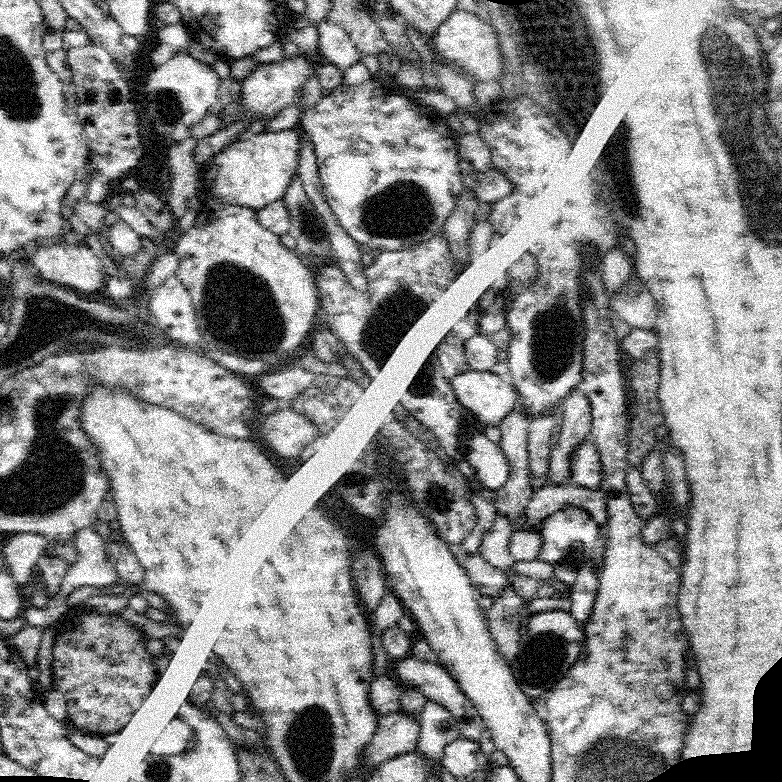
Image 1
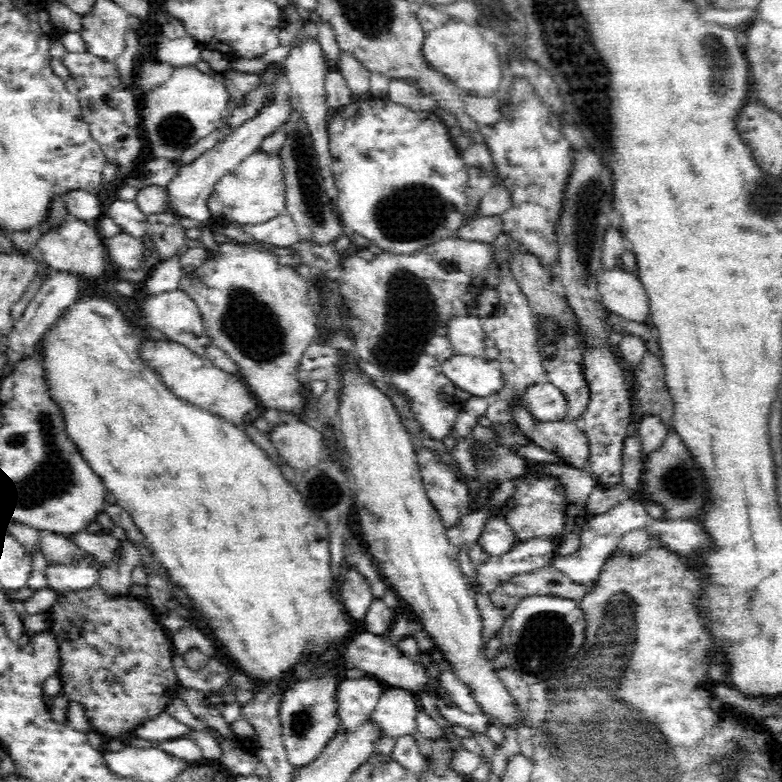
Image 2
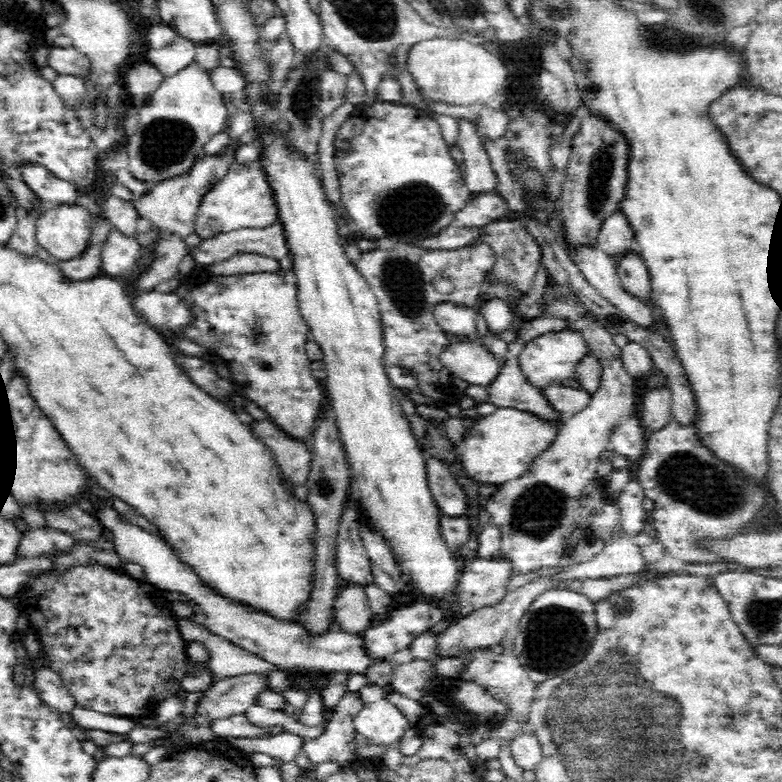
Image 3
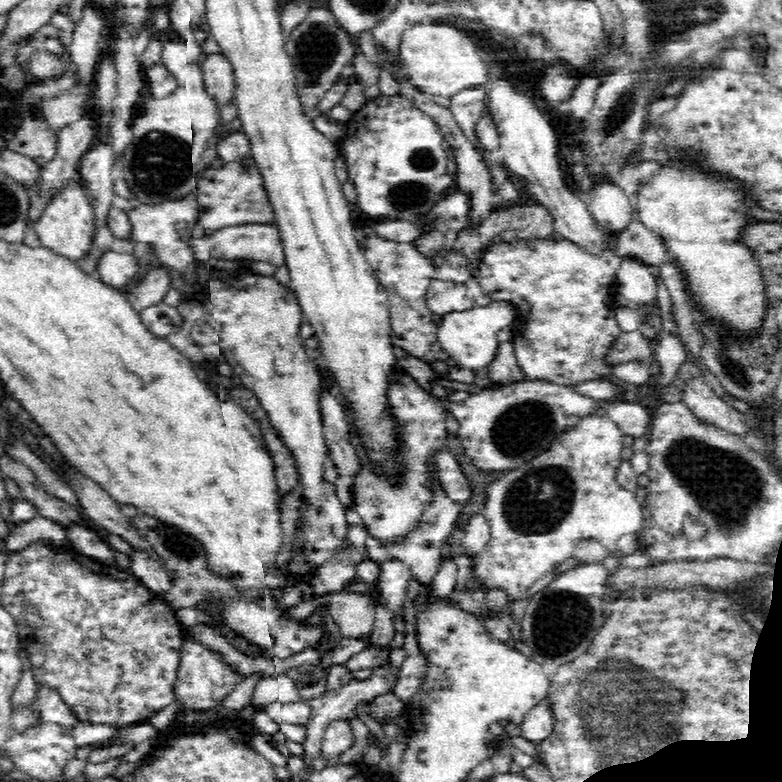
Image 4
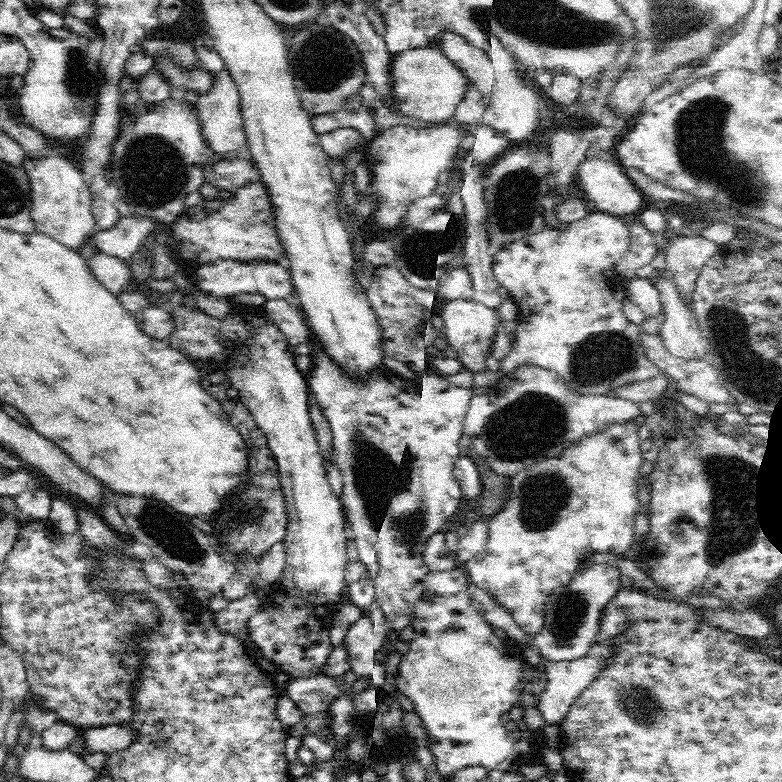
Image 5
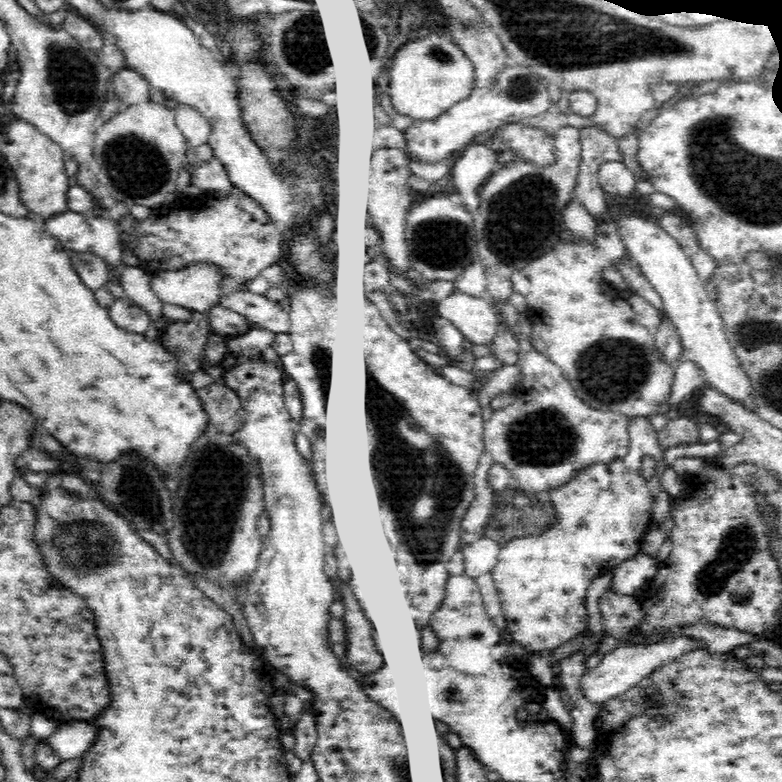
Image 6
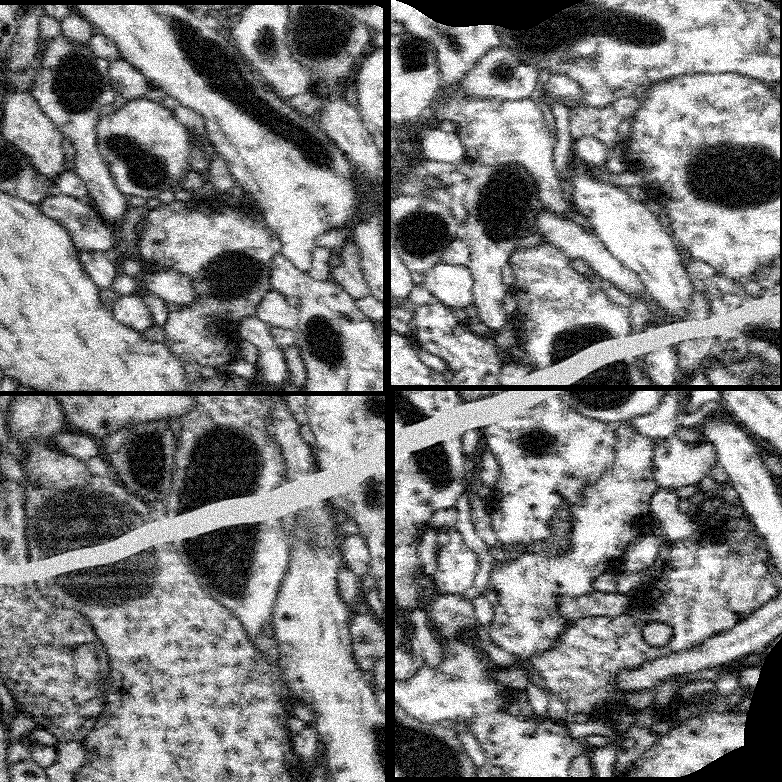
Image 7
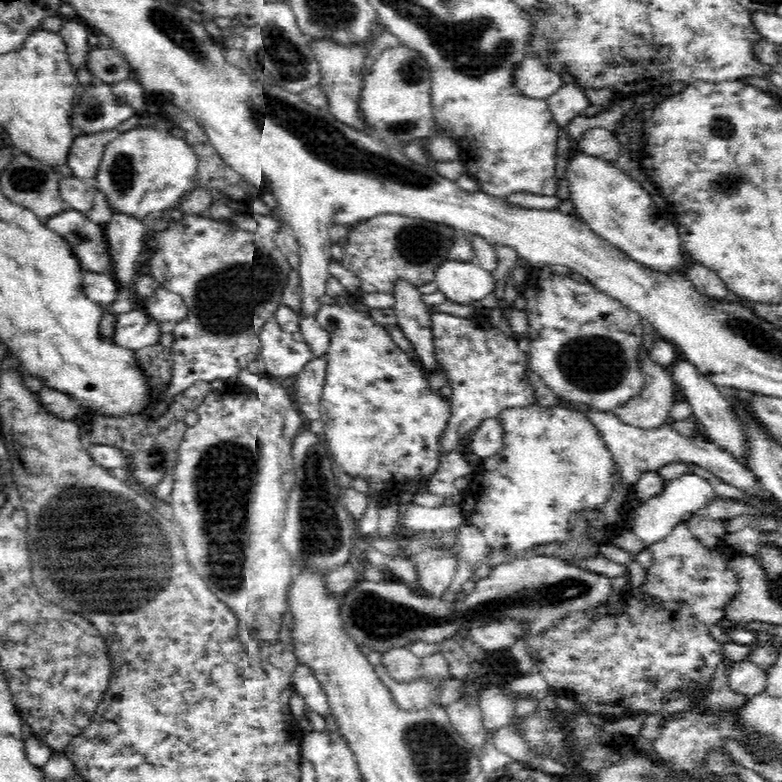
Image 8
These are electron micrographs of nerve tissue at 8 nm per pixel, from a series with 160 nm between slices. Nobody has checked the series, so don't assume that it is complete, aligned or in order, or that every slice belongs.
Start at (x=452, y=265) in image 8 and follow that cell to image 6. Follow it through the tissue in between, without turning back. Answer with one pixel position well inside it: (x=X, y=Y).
(x=474, y=316)

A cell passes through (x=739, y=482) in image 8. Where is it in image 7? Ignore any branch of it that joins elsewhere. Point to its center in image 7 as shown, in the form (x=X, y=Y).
(x=676, y=465)

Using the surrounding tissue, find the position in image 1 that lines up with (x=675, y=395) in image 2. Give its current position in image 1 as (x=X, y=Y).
(x=684, y=401)

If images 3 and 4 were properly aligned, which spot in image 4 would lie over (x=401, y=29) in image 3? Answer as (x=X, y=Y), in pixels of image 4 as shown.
(x=400, y=18)

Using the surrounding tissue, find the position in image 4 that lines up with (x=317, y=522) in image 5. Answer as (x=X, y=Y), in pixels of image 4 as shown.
(x=318, y=499)

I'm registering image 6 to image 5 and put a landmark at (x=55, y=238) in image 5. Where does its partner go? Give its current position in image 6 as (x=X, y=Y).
(x=36, y=228)

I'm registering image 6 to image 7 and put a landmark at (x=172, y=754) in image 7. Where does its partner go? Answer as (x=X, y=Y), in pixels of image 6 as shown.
(x=162, y=742)

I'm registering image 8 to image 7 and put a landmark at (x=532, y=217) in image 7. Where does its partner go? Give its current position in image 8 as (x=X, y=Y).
(x=539, y=225)

